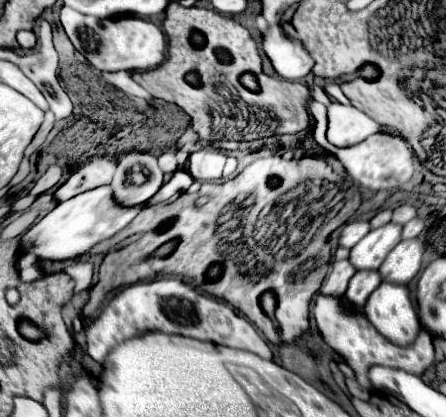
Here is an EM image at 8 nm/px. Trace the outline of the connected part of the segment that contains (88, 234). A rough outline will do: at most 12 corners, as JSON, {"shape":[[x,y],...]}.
{"shape":[[110,186],[60,202],[24,232],[38,260],[74,260],[126,228]]}

